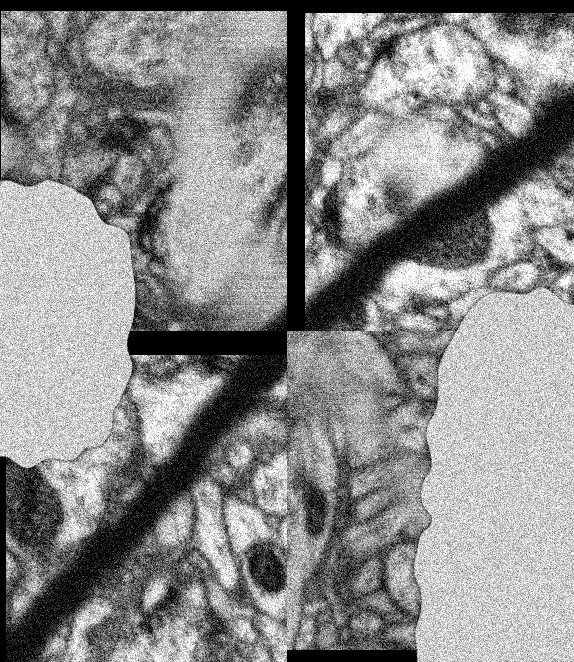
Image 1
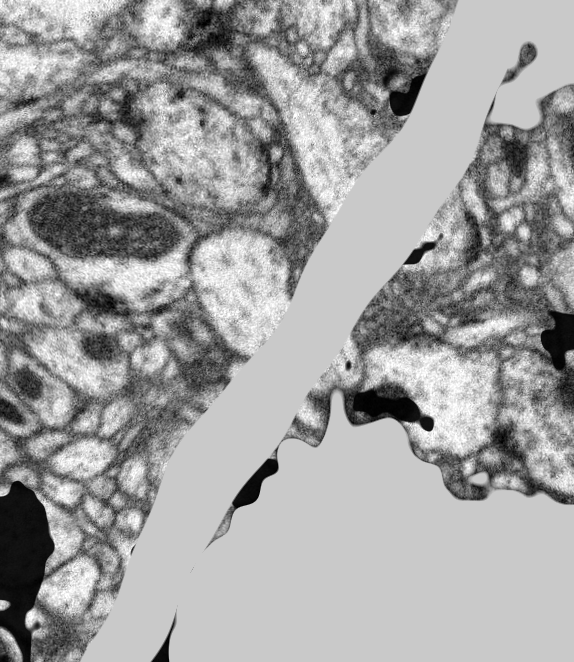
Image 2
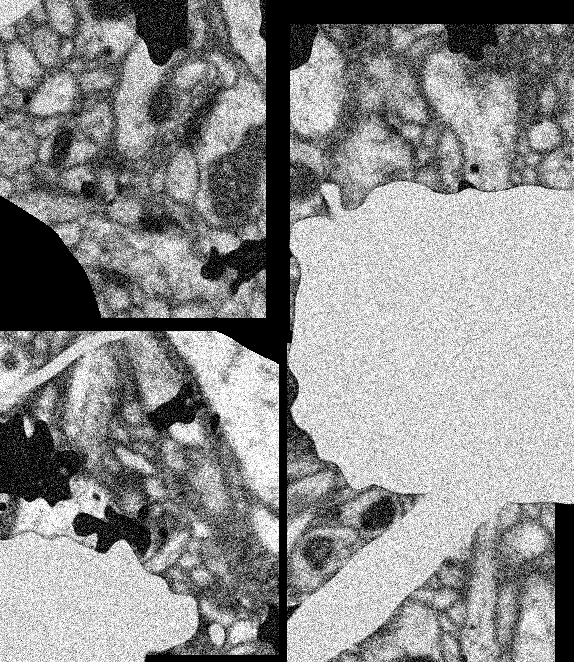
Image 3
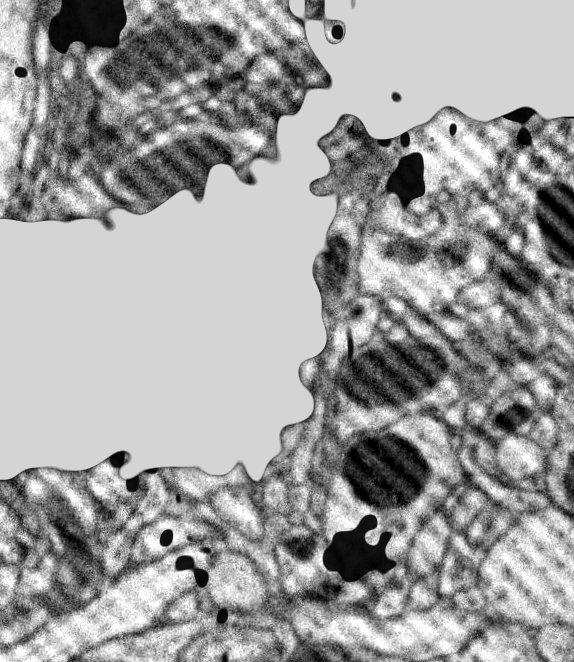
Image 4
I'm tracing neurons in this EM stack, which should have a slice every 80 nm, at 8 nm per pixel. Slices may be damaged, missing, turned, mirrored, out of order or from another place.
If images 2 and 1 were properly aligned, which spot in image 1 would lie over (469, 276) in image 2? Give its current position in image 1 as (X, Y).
(152, 266)

